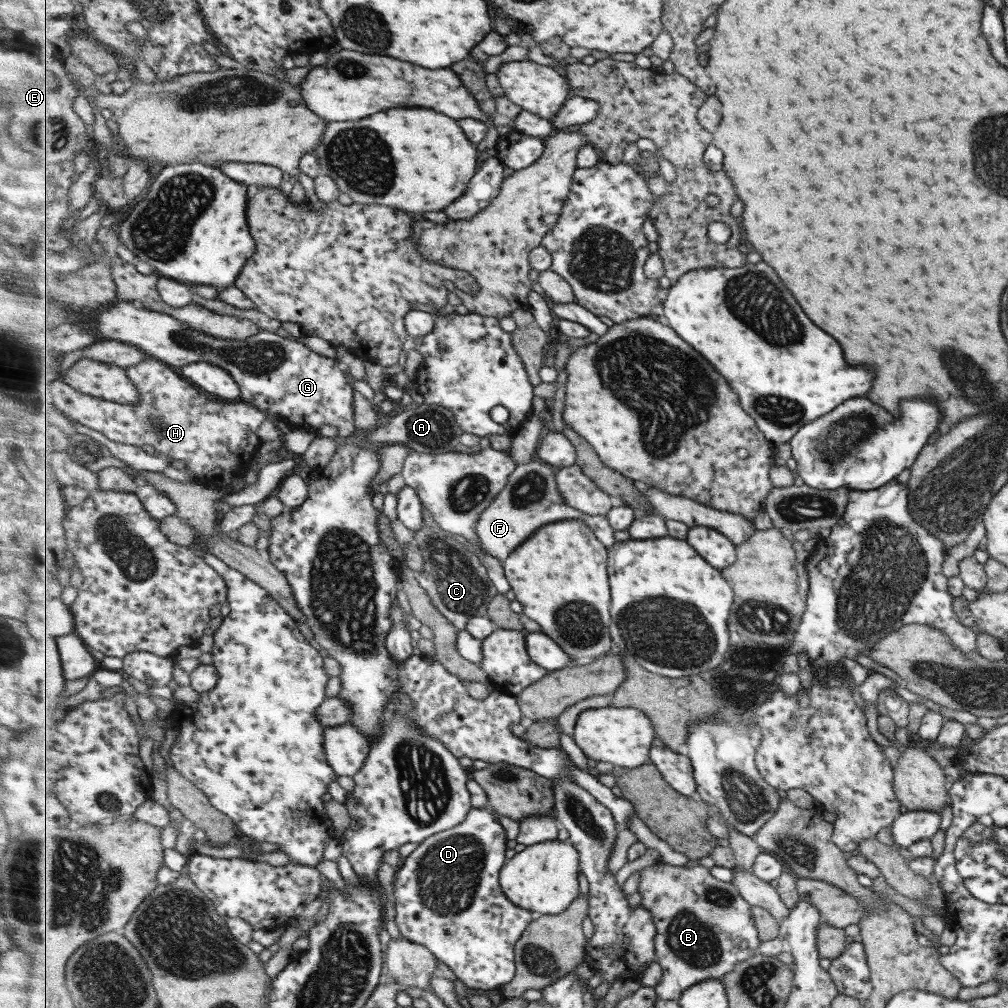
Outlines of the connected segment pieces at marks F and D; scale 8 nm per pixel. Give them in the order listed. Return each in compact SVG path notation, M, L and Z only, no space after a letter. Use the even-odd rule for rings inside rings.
M535 458L529 463L518 465L515 472L511 474L507 486L503 488L482 516L479 516L477 531L482 543L481 548L500 562L504 562L517 548L519 542L523 544L539 528L553 525L555 522L569 521L569 518L584 521L595 530L595 534L599 534L599 538L603 538L605 546L613 546L618 543L614 527L611 527L607 515L593 516L567 504L557 485L557 469L545 461Z
M474 808L467 815L466 821L452 830L443 830L439 834L434 834L427 838L425 842L419 843L417 848L404 860L402 867L397 871L395 884L395 909L397 909L397 925L403 937L423 944L435 954L445 965L447 965L459 980L467 987L475 990L494 990L500 991L499 987L503 987L513 981L517 973L517 962L515 954L515 946L518 940L521 940L523 933L527 927L538 917L535 912L523 909L511 902L511 899L505 895L502 886L500 885L500 872L503 870L504 864L510 857L509 846L507 846L507 834L505 828L499 824L495 812L489 812L487 808Z

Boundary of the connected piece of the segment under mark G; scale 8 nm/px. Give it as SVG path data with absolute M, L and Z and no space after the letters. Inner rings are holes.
M116 300L109 306L109 308L105 308L97 314L95 329L96 332L98 332L98 335L101 335L102 340L119 340L135 345L137 348L145 351L148 356L156 357L168 365L184 367L195 362L211 362L211 364L217 364L217 366L225 368L225 370L227 370L227 372L229 372L229 374L231 374L231 376L233 376L233 378L235 378L235 380L238 382L242 389L241 400L251 402L253 406L259 406L262 411L266 410L268 413L275 415L277 418L287 421L288 424L296 426L296 428L314 432L317 437L326 433L331 433L330 430L332 430L332 428L337 428L337 436L339 439L342 436L349 436L349 434L353 434L353 430L355 430L355 392L353 392L353 388L347 380L345 372L343 372L343 365L341 365L341 362L339 362L336 358L326 358L325 356L321 356L321 354L317 354L317 352L313 352L311 348L307 348L307 346L305 346L305 344L299 339L297 340L289 337L283 338L283 336L279 336L279 334L275 334L273 331L262 331L255 337L250 337L245 340L216 338L211 334L200 332L199 330L196 330L196 328L194 330L193 327L189 327L187 323L183 323L181 319L177 319L173 317L173 315L165 313L165 311L154 311L147 308L140 308L139 306L133 304L133 302L123 300Z

